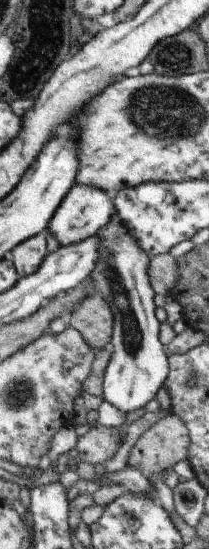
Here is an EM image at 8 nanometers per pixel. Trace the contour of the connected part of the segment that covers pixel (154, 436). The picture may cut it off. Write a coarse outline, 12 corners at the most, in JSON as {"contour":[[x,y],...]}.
{"contour":[[171,413],[138,438],[127,463],[158,476],[188,459],[187,424]]}

